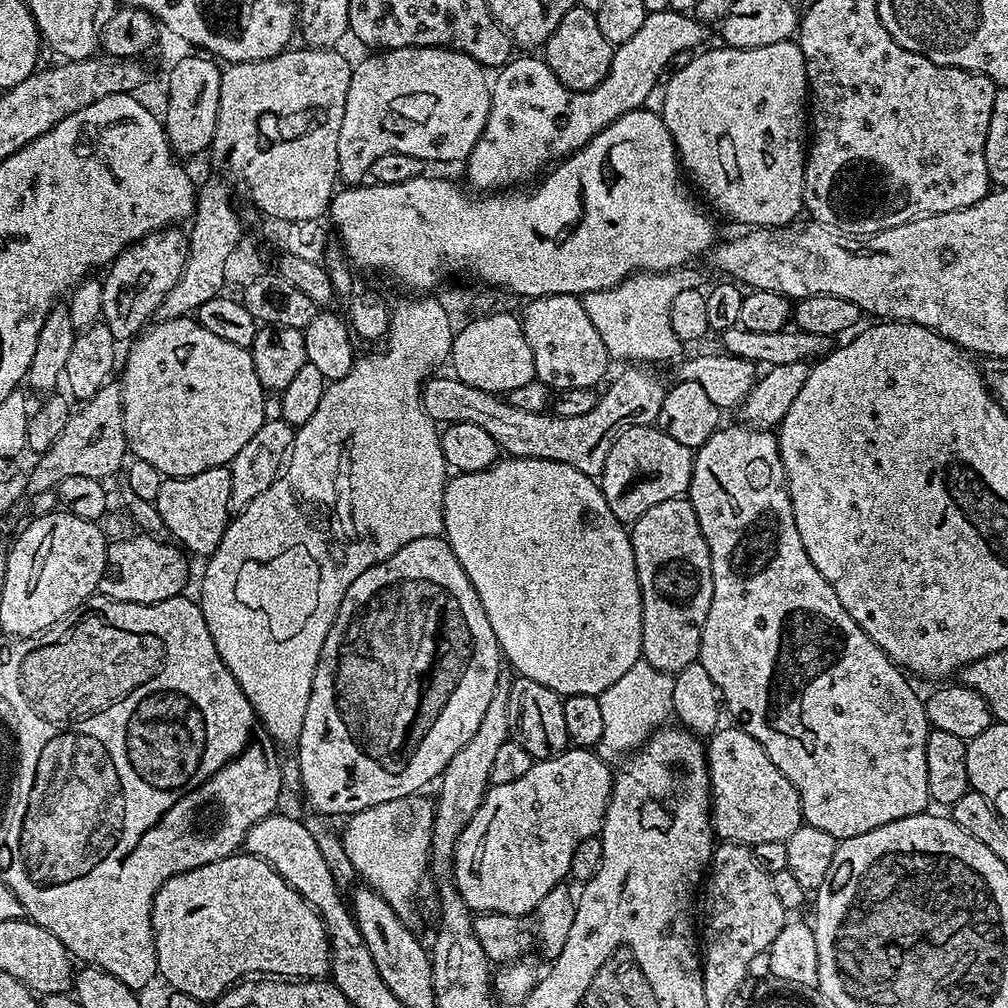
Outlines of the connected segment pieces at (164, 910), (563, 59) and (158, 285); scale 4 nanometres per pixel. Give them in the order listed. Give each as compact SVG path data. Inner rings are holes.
M233 854L221 860L210 862L201 868L195 868L189 872L170 877L160 887L152 903L152 929L156 943L156 970L159 979L161 981L164 979L169 984L167 987L171 991L190 994L194 998L209 1002L215 1002L233 984L239 984L253 974L267 974L272 978L324 978L329 975L332 963L332 951L328 945L328 932L324 928L322 918L316 913L316 909L300 897L298 890L291 888L281 878L278 870L271 868L262 858L247 854Z
M573 6L566 18L562 18L558 26L554 26L554 34L550 34L548 41L542 45L542 59L548 63L550 70L554 70L562 86L585 92L598 86L598 82L606 78L613 51L614 45L602 35L602 30L598 30L596 14L585 8Z
M176 226L161 228L159 232L146 234L142 239L129 244L125 252L120 253L111 264L107 265L102 276L102 310L100 311L102 323L114 334L118 342L131 341L139 337L145 331L146 325L155 317L158 306L162 306L162 300L182 278L184 267L188 262L189 237L180 233L181 229Z

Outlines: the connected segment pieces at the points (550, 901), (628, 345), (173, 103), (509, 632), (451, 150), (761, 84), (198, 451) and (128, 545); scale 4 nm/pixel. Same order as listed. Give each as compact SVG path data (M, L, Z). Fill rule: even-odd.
M561 886L550 890L542 902L538 902L535 912L530 918L518 916L500 916L496 912L486 912L474 919L474 934L478 934L478 942L482 942L482 950L486 950L489 961L503 966L509 962L519 961L532 948L535 942L540 952L548 962L562 954L562 946L566 946L566 937L570 934L570 926L574 926L576 900L567 892L567 887Z
M685 266L671 268L668 272L638 272L612 288L588 292L582 299L590 322L594 322L594 330L602 334L602 342L613 361L675 361L681 355L682 342L670 326L670 305L682 290L700 288L701 284L696 266Z
M204 54L184 56L168 72L168 109L162 112L162 123L168 142L177 157L208 152L216 133L221 65Z
M508 456L501 458L481 472L462 472L453 475L444 487L444 531L448 544L454 550L458 562L466 570L466 578L474 586L478 598L482 602L482 610L486 610L486 618L490 618L490 630L494 630L494 638L498 642L503 659L508 660L517 669L519 675L534 678L534 682L542 682L550 690L557 692L561 698L574 694L590 694L599 697L630 666L642 659L642 594L638 586L638 574L634 566L634 550L629 529L621 524L610 510L604 492L593 477L582 474L582 470L574 470L566 462L550 462L542 458L522 458Z
M402 47L387 49L381 52L371 53L366 60L359 60L353 67L350 87L347 91L346 109L343 114L341 129L338 134L338 162L339 179L347 187L357 187L362 184L369 175L369 168L378 158L389 152L408 154L422 161L431 162L452 162L454 160L463 161L478 142L482 130L485 128L486 118L489 117L489 106L491 96L491 83L487 71L481 67L476 60L470 58L459 49L440 48L440 47Z
M792 40L757 48L719 47L693 55L690 64L673 71L667 77L668 85L667 80L663 85L662 115L680 157L681 169L694 188L696 183L695 191L706 204L708 199L707 207L717 217L752 224L748 226L753 229L791 224L799 212L805 211L806 101L810 93L802 50Z
M195 318L162 320L153 326L131 345L128 361L122 364L124 429L129 453L137 460L150 462L165 478L193 476L202 474L202 470L231 465L238 450L258 434L266 419L266 393L258 382L258 374L254 374L251 351L210 334Z
M135 535L116 538L109 543L108 564L104 567L104 577L100 579L99 595L135 604L153 604L181 595L188 584L189 557L175 543L156 541L148 535Z

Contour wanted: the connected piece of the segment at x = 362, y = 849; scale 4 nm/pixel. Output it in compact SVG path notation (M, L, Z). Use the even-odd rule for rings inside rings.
M424 794L407 797L404 800L386 802L384 812L384 832L368 818L352 818L342 828L342 837L346 855L353 863L357 877L367 887L379 892L380 897L401 917L408 918L412 912L412 903L416 900L416 891L420 888L420 879L430 868L432 850L432 827L436 810L433 801ZM384 840L384 852L380 852L380 843Z

